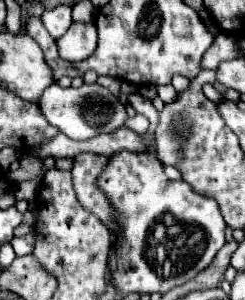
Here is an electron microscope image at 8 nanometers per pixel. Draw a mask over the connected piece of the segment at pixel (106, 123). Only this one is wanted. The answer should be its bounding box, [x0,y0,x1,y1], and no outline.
[38,83,126,141]

